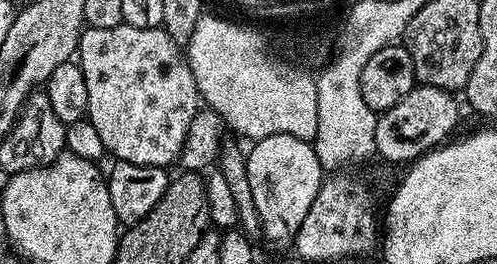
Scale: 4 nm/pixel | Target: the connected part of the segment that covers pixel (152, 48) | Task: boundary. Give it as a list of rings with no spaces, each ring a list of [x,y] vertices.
[[[87,26],[79,37],[77,61],[89,91],[86,121],[97,128],[112,159],[170,167],[178,163],[189,124],[201,109],[197,83],[184,51],[162,28]]]

